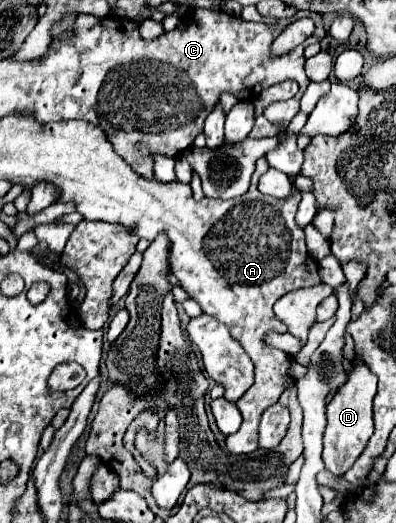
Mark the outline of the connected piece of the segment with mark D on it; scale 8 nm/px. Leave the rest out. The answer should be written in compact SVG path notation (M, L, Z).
M355 359L347 383L335 393L331 403L327 405L327 427L323 433L323 463L325 469L333 475L343 475L363 453L373 435L373 397L377 391L377 379L369 371L369 367Z

